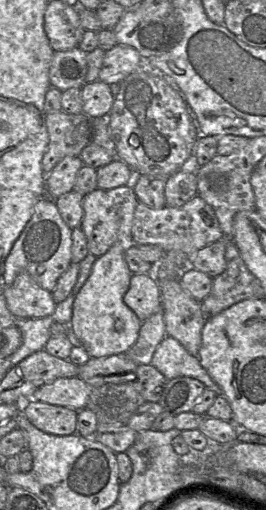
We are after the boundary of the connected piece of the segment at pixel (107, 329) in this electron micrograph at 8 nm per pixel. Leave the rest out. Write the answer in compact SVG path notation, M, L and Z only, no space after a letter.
M116 242L104 255L97 257L90 276L75 295L70 330L91 358L126 354L138 339L143 322L123 301L133 275L124 257L127 244L132 243Z

